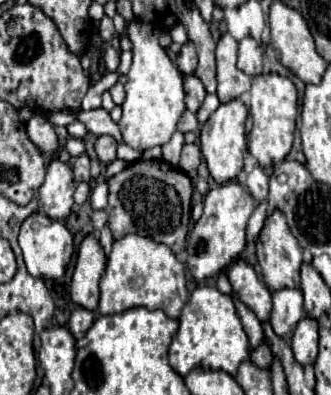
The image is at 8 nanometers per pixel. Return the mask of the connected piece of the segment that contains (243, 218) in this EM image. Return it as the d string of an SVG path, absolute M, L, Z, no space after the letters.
M236 180L226 182L226 184L218 184L216 188L206 192L204 214L194 224L194 228L188 236L188 244L186 244L186 252L188 252L186 262L192 270L192 276L198 282L218 276L244 250L246 224L248 224L248 218L252 216L252 210L254 210L254 198Z

